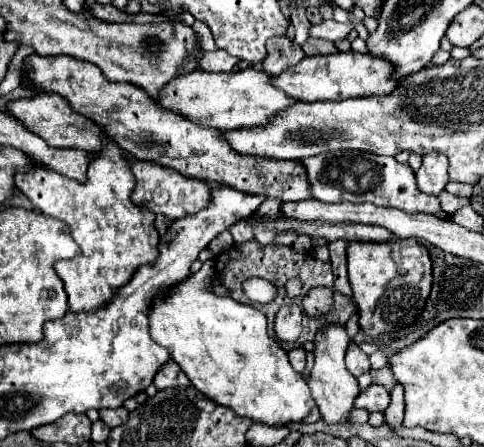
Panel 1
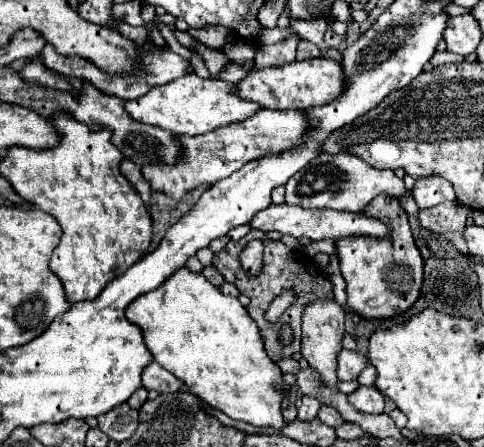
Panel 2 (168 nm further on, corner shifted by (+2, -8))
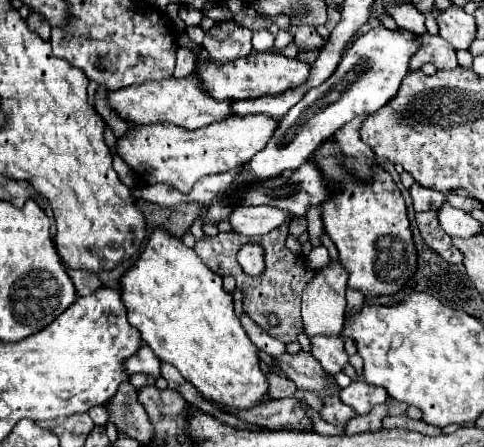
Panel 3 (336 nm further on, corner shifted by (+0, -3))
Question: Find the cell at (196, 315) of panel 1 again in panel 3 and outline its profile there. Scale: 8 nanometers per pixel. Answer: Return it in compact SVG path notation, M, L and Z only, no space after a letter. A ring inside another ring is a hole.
M156 227L150 233L140 259L122 275L120 289L130 325L140 331L140 337L150 345L154 355L174 365L182 373L182 377L200 391L202 397L226 407L248 409L258 405L260 397L268 391L268 381L262 369L258 367L256 345L248 339L246 331L242 329L240 319L234 313L232 295L226 293L222 287L222 277L210 271L202 263L202 259L198 259L194 249L186 247L166 229Z

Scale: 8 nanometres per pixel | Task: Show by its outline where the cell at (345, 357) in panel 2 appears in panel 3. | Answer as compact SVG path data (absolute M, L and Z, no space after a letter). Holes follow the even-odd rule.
M316 335L314 339L310 339L310 353L314 359L320 361L322 369L330 375L340 373L342 367L348 363L348 355L344 351L344 341L340 337Z

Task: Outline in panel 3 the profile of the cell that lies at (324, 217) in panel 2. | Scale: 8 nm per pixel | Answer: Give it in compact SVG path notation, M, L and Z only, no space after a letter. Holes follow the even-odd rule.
M238 207L234 215L230 215L230 225L240 235L266 235L272 229L280 227L286 217L290 217L288 211L276 209L276 207Z

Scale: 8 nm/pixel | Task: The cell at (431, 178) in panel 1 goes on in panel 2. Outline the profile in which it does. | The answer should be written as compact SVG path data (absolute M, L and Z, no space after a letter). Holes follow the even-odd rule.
M426 176L416 180L414 188L412 188L412 198L416 200L416 204L420 208L430 208L442 202L452 202L456 200L452 186L448 184L448 180L440 178L440 176Z

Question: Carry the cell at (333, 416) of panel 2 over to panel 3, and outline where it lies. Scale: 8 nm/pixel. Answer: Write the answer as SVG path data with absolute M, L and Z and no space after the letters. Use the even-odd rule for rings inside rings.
M298 389L298 391L296 391L296 397L298 397L298 399L304 399L306 405L312 407L314 411L320 411L320 409L322 409L322 399L320 399L316 393L312 393L312 391L302 391L302 389Z

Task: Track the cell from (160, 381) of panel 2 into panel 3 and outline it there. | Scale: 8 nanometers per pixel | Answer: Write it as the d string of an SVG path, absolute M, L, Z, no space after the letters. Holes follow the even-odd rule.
M142 345L140 351L136 351L134 355L130 355L130 359L126 359L124 367L126 367L128 375L146 373L146 375L160 377L160 359L146 345Z

